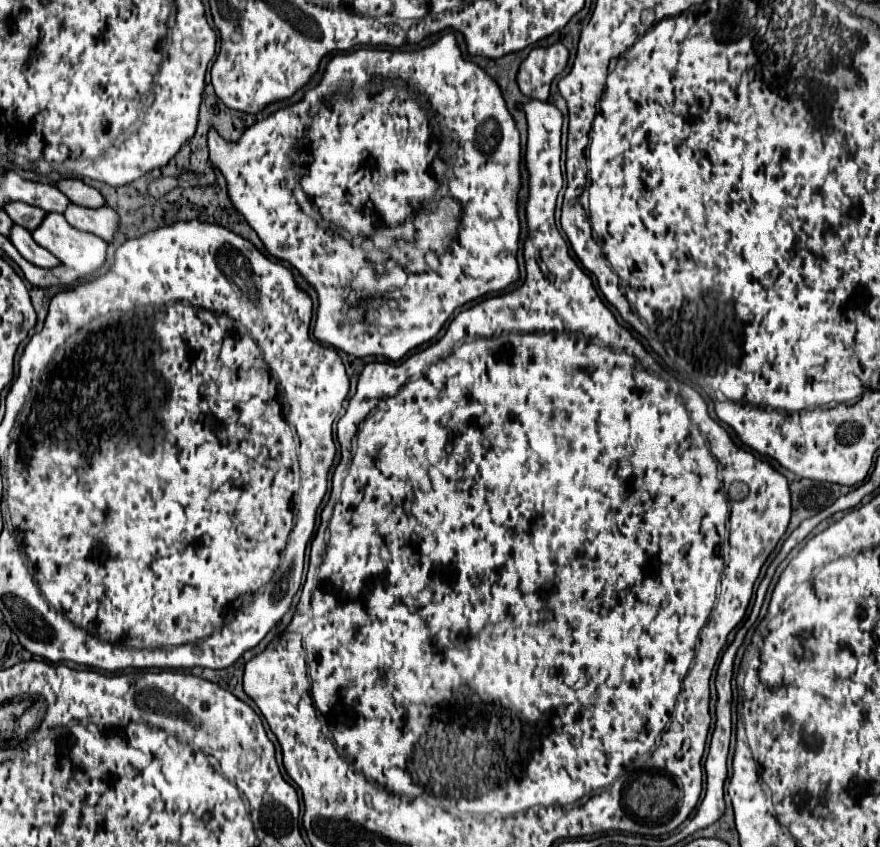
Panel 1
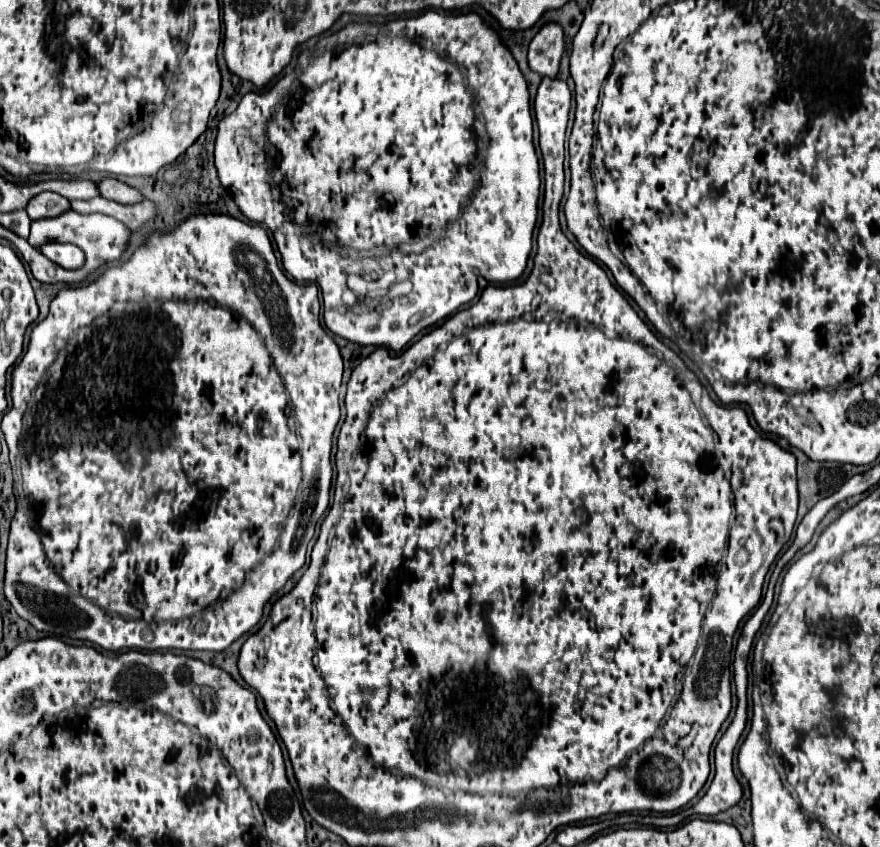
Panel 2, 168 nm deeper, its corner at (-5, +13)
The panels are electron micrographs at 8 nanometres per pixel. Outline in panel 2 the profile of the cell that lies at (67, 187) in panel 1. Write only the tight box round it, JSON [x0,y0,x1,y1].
[97,178,143,204]

